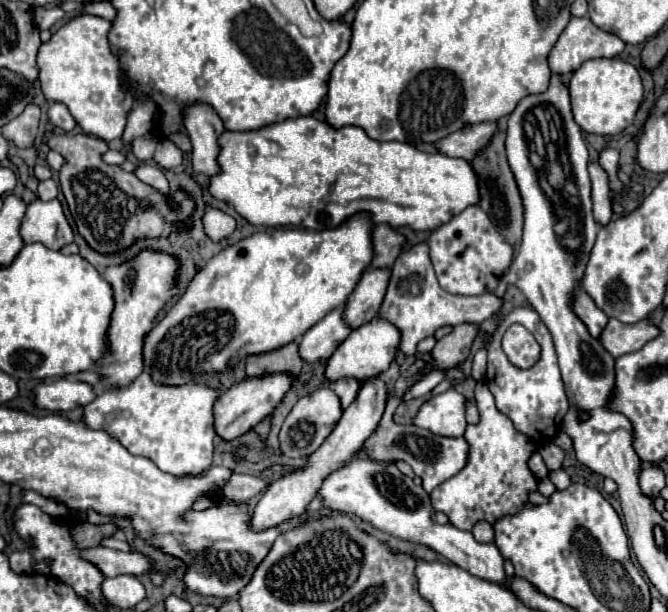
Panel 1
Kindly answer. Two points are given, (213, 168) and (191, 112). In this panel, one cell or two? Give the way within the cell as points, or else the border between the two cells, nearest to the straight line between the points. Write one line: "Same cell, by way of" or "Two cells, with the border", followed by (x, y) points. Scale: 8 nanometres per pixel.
Same cell, by way of (211, 151)

